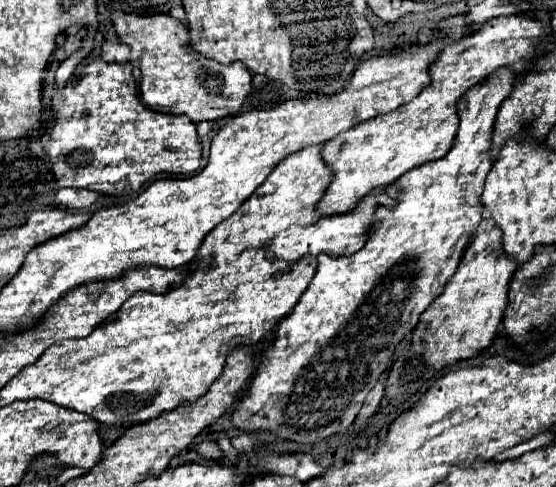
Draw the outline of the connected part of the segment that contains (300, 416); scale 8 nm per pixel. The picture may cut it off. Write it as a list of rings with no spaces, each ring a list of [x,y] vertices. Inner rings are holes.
[[[499,69],[483,85],[471,87],[457,105],[461,125],[451,151],[443,159],[407,171],[387,189],[389,197],[395,197],[397,203],[395,207],[379,207],[375,211],[379,223],[367,245],[349,257],[317,257],[317,273],[309,287],[295,309],[277,325],[273,345],[263,345],[261,365],[233,411],[233,425],[237,429],[271,431],[283,441],[305,445],[339,435],[355,421],[367,393],[389,367],[387,363],[397,345],[417,327],[421,313],[443,293],[445,283],[457,271],[465,247],[483,219],[481,193],[493,165],[489,153],[493,123],[499,105],[513,91],[515,81],[517,77],[509,69]]]

